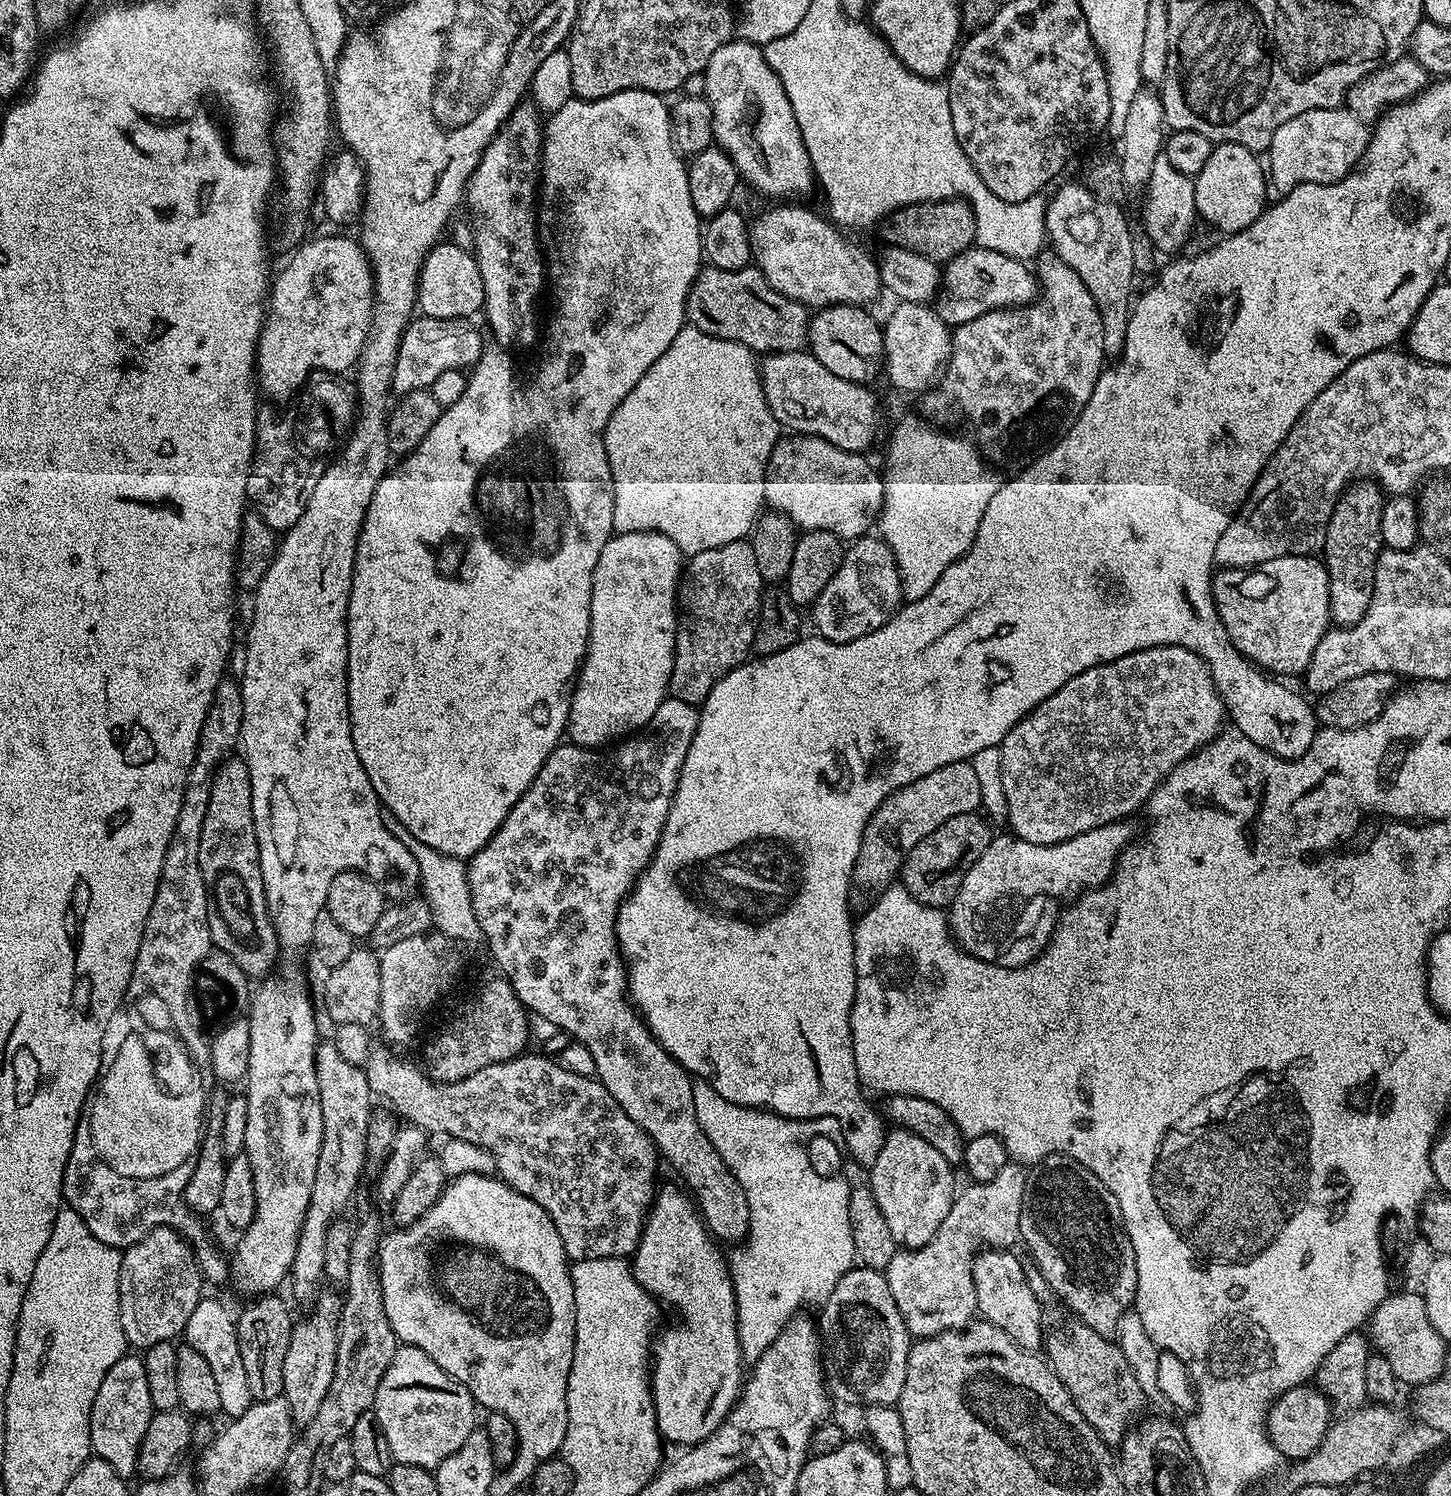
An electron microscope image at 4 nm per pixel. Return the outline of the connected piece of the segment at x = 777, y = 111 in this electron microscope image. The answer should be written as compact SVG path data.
M739 38L724 43L710 56L710 62L702 73L703 80L702 94L711 106L713 141L731 158L745 183L747 181L768 196L784 196L780 198L804 196L815 187L815 172L793 107L781 80L766 62L764 51L759 45Z

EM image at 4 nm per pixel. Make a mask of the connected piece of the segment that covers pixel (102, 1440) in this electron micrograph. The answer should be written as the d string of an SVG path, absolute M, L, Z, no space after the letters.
M136 1354L118 1358L118 1362L106 1370L106 1378L102 1378L102 1386L98 1386L90 1414L92 1452L125 1478L137 1475L138 1450L142 1438L146 1438L154 1411L150 1402L150 1385L146 1382L146 1366L139 1355L132 1355Z

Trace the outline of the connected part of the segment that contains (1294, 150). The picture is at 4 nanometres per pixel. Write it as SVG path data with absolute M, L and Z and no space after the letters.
M1347 107L1319 108L1278 126L1266 155L1270 158L1270 182L1281 194L1293 192L1300 184L1333 184L1355 169L1368 145L1369 125L1362 123Z

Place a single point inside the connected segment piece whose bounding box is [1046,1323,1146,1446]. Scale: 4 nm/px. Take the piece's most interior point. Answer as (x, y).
(1092, 1366)

